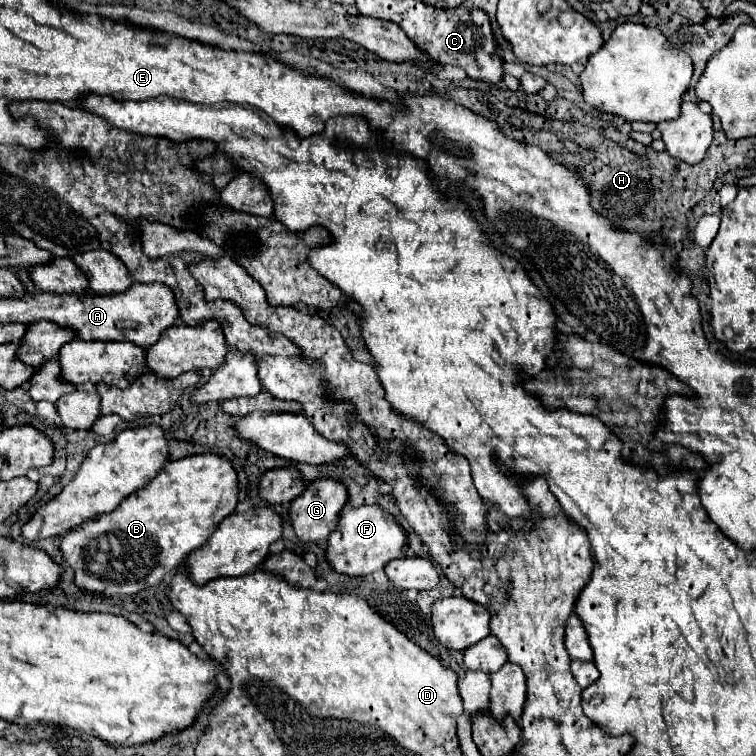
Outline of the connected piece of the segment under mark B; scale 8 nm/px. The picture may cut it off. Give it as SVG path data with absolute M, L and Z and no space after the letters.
M193 454L181 460L167 462L153 480L153 484L147 484L135 494L131 494L129 500L117 506L111 514L99 514L81 524L81 528L89 536L89 544L85 548L77 548L73 554L67 556L69 566L75 570L75 584L81 590L99 592L109 598L115 594L137 594L139 590L159 584L167 574L179 568L193 550L201 548L209 540L217 524L225 516L235 512L237 500L237 472L225 456Z

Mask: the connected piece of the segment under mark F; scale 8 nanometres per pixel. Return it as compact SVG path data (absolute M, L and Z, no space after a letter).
M345 506L341 512L339 528L329 536L327 560L331 566L347 576L367 576L375 570L385 568L387 562L401 558L407 546L407 536L393 514L385 512L381 506Z

